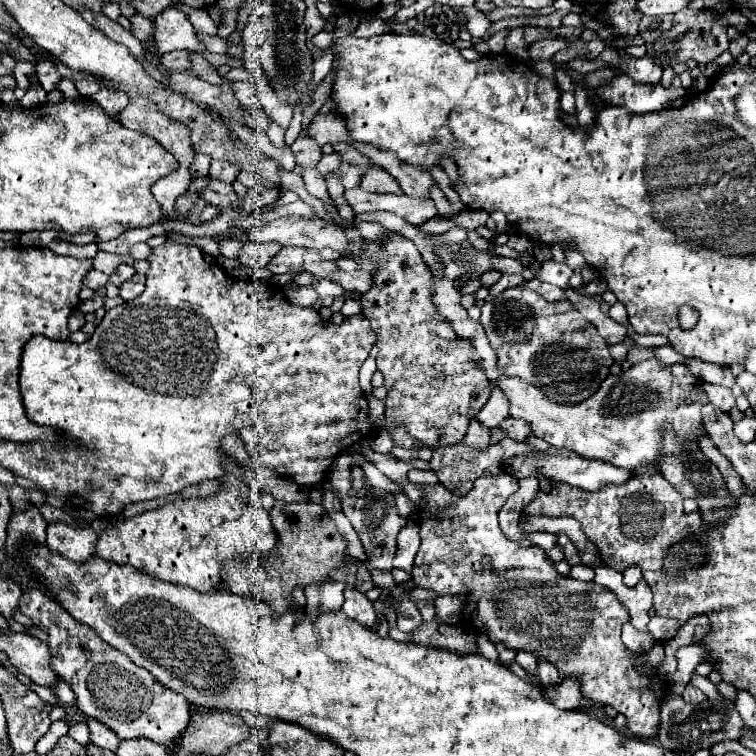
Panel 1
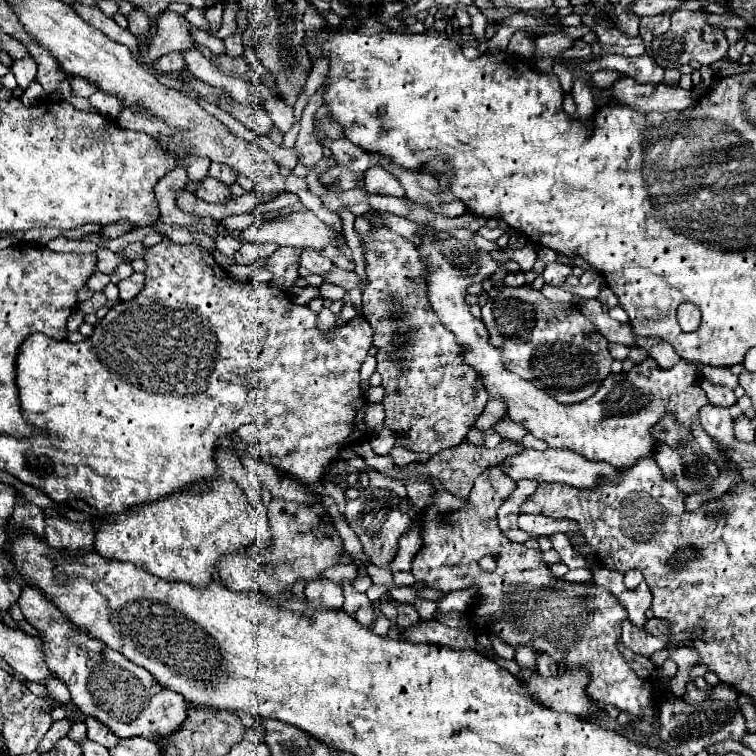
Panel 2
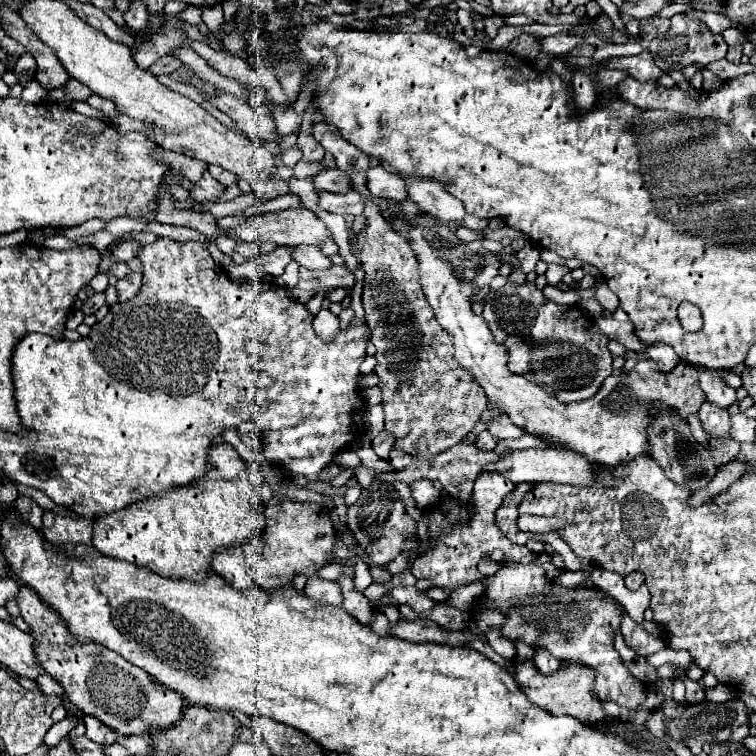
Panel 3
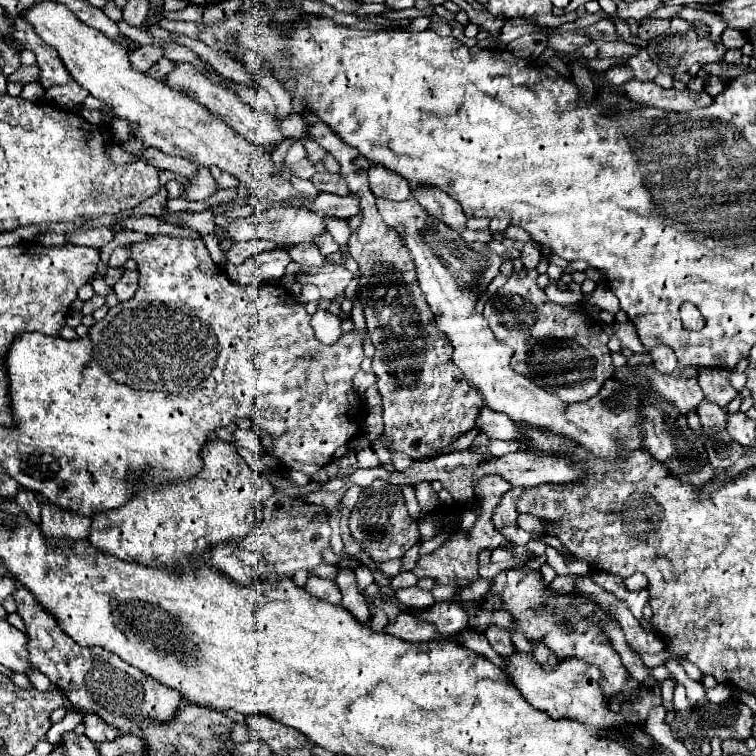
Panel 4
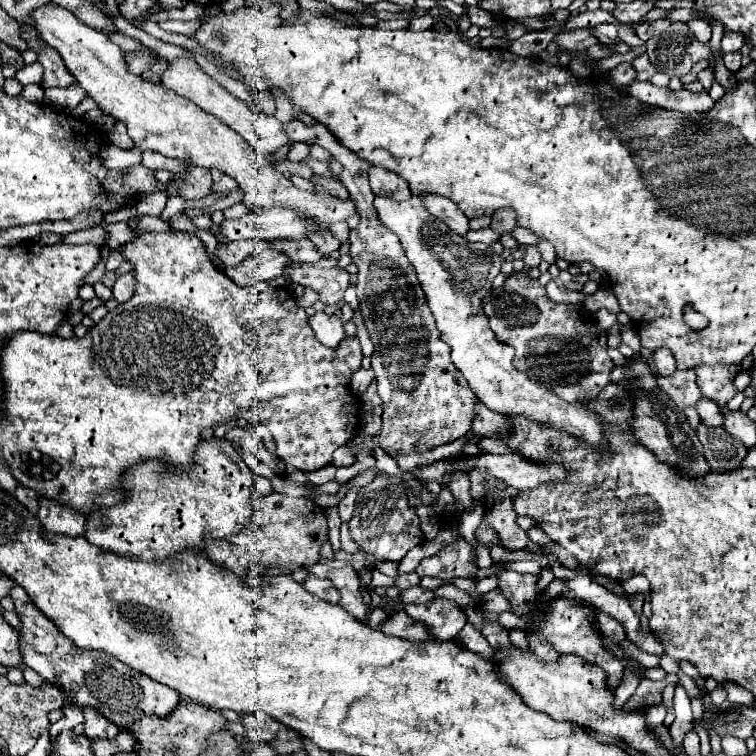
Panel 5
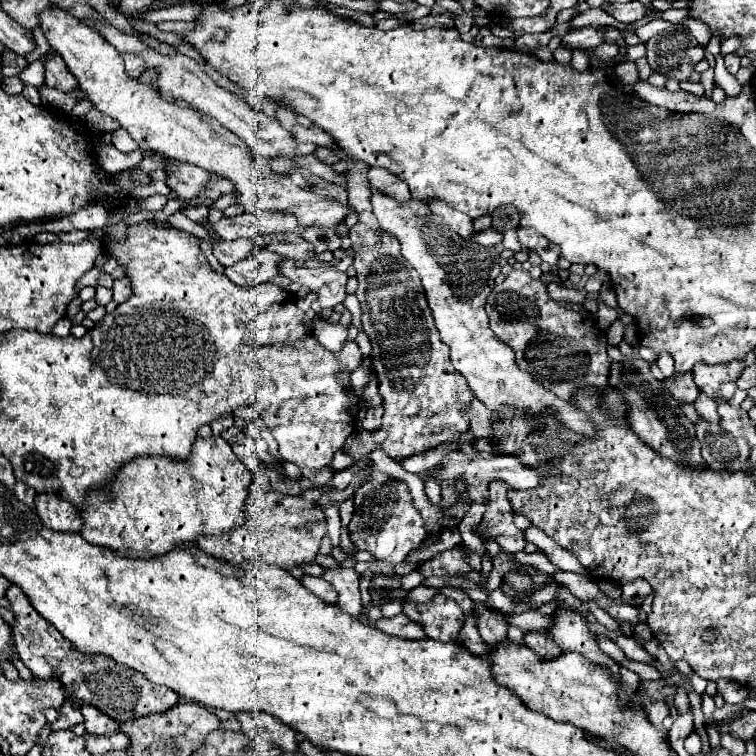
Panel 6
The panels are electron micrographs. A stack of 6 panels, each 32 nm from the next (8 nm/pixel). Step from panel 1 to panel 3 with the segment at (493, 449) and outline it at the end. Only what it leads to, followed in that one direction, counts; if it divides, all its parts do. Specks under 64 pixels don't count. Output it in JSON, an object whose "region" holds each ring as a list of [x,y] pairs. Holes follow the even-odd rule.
{"region":[[[456,444],[454,448],[448,448],[448,450],[432,456],[432,458],[428,458],[428,456],[426,456],[426,458],[424,458],[424,456],[422,456],[422,458],[416,458],[408,468],[404,468],[404,470],[400,470],[400,472],[383,473],[361,466],[355,470],[352,476],[362,488],[368,488],[375,476],[385,482],[396,482],[396,480],[398,480],[398,482],[406,482],[406,484],[412,484],[414,480],[420,480],[420,478],[440,480],[442,486],[444,486],[444,490],[446,490],[450,496],[454,496],[454,498],[458,498],[458,500],[462,500],[462,502],[468,502],[468,500],[470,500],[470,494],[472,494],[472,486],[474,486],[476,476],[482,472],[482,468],[484,468],[486,464],[492,464],[492,462],[494,462],[496,458],[500,458],[500,456],[504,456],[504,452],[498,454],[496,450],[490,450],[490,452],[488,452],[488,450],[478,450],[474,444]]]}

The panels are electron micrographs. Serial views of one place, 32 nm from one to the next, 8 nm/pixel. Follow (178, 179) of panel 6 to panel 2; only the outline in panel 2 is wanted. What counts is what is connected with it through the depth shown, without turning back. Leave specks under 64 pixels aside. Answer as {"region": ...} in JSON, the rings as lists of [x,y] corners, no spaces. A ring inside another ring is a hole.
{"region":[[[206,176],[202,180],[202,186],[196,190],[196,196],[206,202],[212,202],[212,204],[224,204],[224,202],[232,200],[230,186],[220,184],[220,180],[214,180],[210,176]]]}

